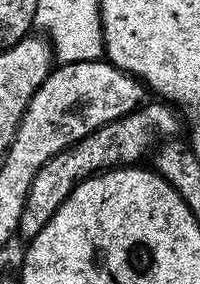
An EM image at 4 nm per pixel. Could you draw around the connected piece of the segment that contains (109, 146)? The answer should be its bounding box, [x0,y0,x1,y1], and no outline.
[18,101,180,241]

